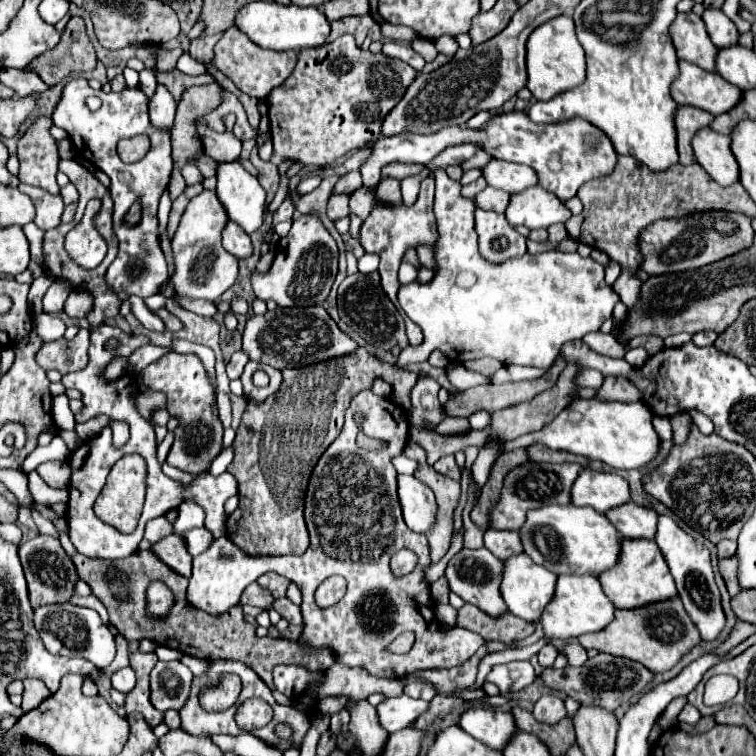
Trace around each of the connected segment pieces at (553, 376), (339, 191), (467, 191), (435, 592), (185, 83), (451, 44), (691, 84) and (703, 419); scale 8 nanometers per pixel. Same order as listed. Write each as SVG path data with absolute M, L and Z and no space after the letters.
M556 359L554 367L546 377L534 379L534 381L518 381L518 383L504 383L504 385L480 385L478 389L468 389L462 393L456 393L456 397L450 397L444 405L446 415L458 415L458 417L470 417L474 411L498 411L506 409L524 401L532 401L532 397L548 391L554 387L560 371L566 367L562 359Z
M350 171L350 173L346 173L346 175L340 177L340 181L334 185L332 193L336 193L336 195L352 195L360 187L362 187L360 173L358 171Z
M480 177L480 179L476 179L476 181L472 181L472 183L468 183L468 185L464 185L462 187L462 195L464 197L470 197L470 199L474 199L484 187L486 187L488 183L486 183L486 179L484 177Z
M442 577L432 585L432 597L436 603L442 603L444 599L448 599L448 593L450 593L450 587L448 587L448 581L444 581Z
M178 69L174 71L168 71L168 73L156 73L156 79L158 83L164 83L168 87L168 91L174 95L174 99L180 99L182 91L186 87L192 87L192 85L206 85L206 83L212 83L214 77L212 75L200 75L200 77L190 77Z
M440 37L434 45L436 45L438 53L444 53L444 55L448 55L448 57L454 57L456 51L458 51L458 43L456 43L452 37Z
M680 61L680 77L672 85L672 95L678 105L696 107L712 115L722 115L742 101L742 89L730 85L718 73L710 73Z
M690 411L690 415L692 415L694 423L698 425L698 429L700 429L704 435L712 435L712 433L714 433L714 425L712 425L712 421L710 421L706 415L702 415L702 413L698 413L698 411Z

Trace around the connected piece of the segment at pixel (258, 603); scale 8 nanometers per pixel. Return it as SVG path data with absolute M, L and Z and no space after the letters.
M250 583L240 599L240 605L252 605L252 607L260 607L260 609L272 609L274 605L274 597L272 593L268 593L268 589L260 587L258 583Z

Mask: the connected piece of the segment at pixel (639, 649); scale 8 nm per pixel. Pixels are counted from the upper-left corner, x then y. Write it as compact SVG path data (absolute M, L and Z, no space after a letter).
M680 599L664 601L662 605L648 605L646 609L620 611L616 609L616 619L602 633L592 633L578 639L582 647L598 649L610 655L634 659L648 667L652 673L670 671L694 645L700 643L700 633L690 621Z

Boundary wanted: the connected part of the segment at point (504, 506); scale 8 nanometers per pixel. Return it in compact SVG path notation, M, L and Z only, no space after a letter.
M528 461L526 465L520 465L518 469L512 469L506 475L506 485L502 489L500 503L494 507L494 513L490 513L490 525L494 529L506 529L506 531L518 531L522 529L526 521L526 513L530 509L540 509L544 505L570 505L570 491L580 475L580 465L576 463L562 463L562 465L552 465L552 463L534 463Z

